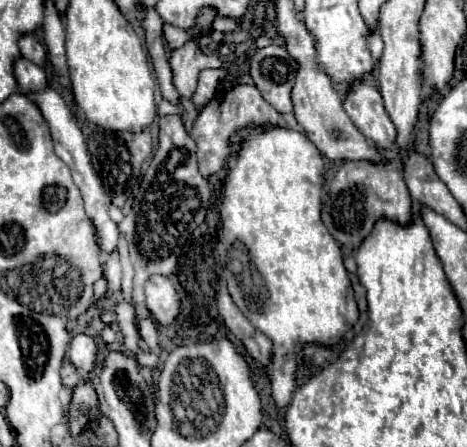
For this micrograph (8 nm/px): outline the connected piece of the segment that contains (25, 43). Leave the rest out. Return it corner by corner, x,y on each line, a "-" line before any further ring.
20,35
20,53
34,61
36,65
44,65
46,63
46,47
40,43
40,39
36,35

